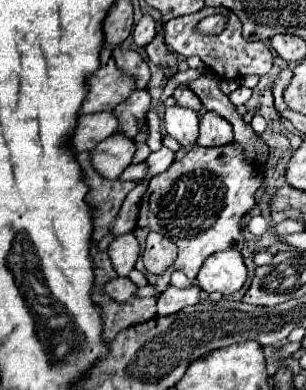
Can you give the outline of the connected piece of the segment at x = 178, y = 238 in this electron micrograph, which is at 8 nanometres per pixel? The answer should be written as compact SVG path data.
M235 141L221 147L195 145L187 155L175 159L167 171L155 175L143 197L133 235L143 249L147 233L157 231L179 247L179 257L159 277L145 271L149 283L155 283L161 293L163 287L169 285L169 275L175 269L181 269L189 279L195 279L205 259L213 253L225 249L241 251L245 243L241 223L255 207L255 187L259 187L259 175L255 167L243 163L243 149Z

